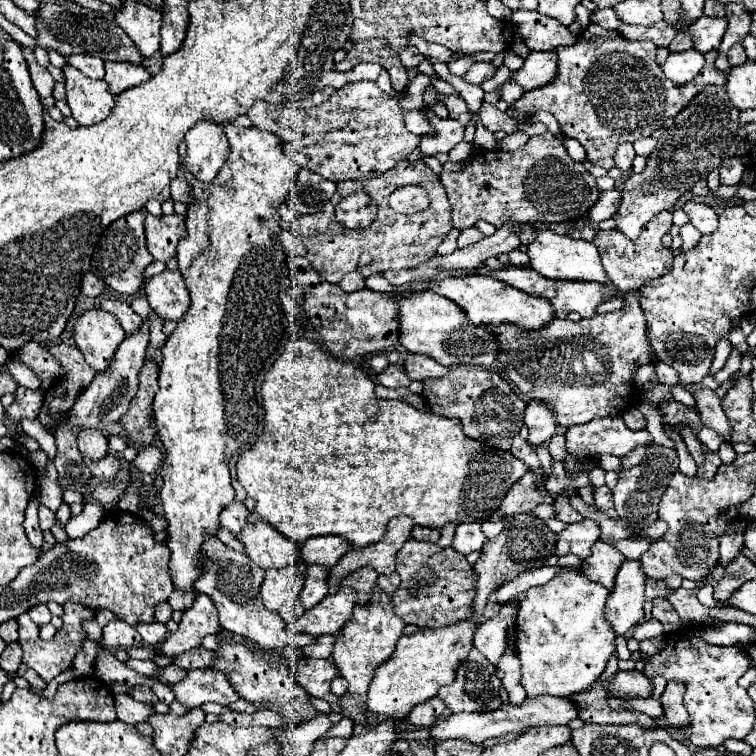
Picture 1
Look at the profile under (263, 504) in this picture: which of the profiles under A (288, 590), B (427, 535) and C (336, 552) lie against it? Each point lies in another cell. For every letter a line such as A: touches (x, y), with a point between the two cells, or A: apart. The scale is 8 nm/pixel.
A: apart
B: touches (427, 527)
C: touches (329, 535)

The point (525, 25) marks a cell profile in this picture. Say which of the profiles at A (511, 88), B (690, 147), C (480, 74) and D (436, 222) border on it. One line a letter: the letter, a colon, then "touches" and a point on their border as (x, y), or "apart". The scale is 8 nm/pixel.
A: apart
B: apart
C: apart
D: apart

